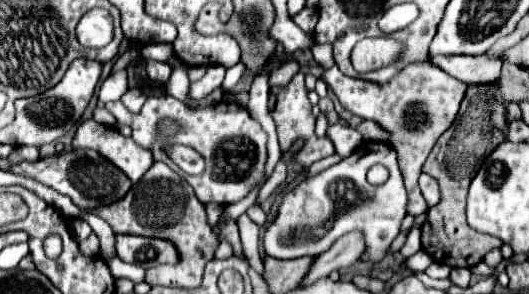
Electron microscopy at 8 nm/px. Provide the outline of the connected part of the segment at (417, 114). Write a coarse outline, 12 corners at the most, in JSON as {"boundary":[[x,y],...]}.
{"boundary":[[429,60],[389,84],[321,78],[345,110],[375,120],[399,150],[407,214],[425,214],[417,180],[453,124],[467,84]]}

